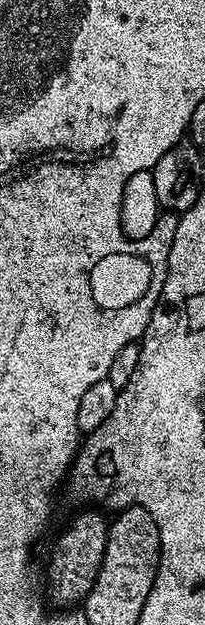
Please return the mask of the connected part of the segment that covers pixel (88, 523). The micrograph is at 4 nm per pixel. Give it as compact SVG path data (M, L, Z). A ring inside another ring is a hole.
M83 510L73 515L71 523L60 532L51 550L51 559L47 562L47 578L45 574L45 594L52 607L75 608L78 602L79 605L86 603L105 560L108 525L108 515L98 514L95 510Z

